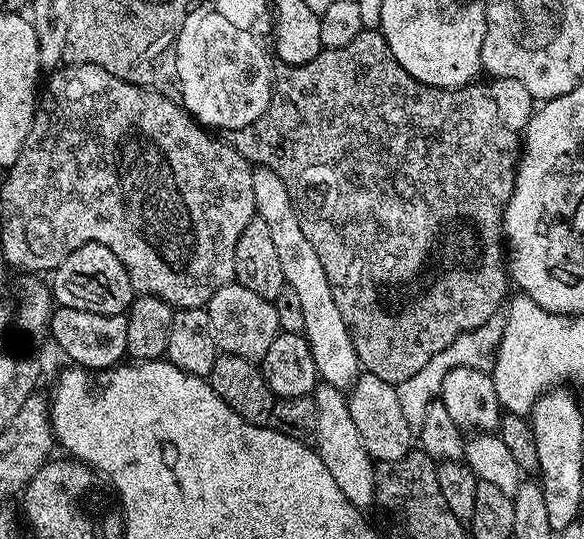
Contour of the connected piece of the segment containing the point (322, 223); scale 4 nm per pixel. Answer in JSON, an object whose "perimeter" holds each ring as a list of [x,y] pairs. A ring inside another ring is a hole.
{"perimeter":[[[364,28],[341,48],[324,48],[305,64],[276,69],[275,85],[271,87],[269,117],[262,123],[263,134],[255,134],[251,138],[250,161],[277,172],[289,192],[301,232],[305,232],[309,244],[313,244],[321,260],[321,268],[325,268],[325,276],[335,289],[333,300],[337,300],[337,308],[341,308],[341,320],[345,320],[345,328],[349,328],[360,367],[366,373],[381,376],[381,380],[392,384],[409,380],[421,368],[425,368],[425,364],[433,360],[437,352],[449,348],[449,344],[453,344],[459,334],[475,330],[496,317],[508,297],[509,271],[505,261],[503,213],[509,204],[509,196],[513,196],[521,138],[499,118],[490,89],[486,85],[479,85],[442,90],[421,84],[409,76],[401,64],[397,64],[397,56],[393,56],[389,44],[378,29]]]}

